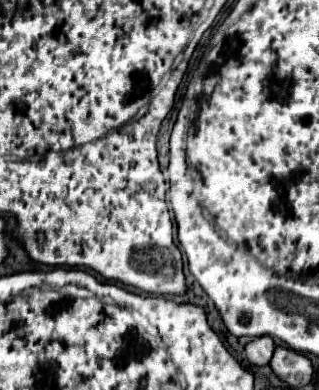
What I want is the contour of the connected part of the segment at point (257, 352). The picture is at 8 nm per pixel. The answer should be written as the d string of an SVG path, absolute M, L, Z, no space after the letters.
M256 337L252 339L244 351L246 351L246 359L252 363L252 365L268 365L272 353L274 353L274 341L270 337Z

